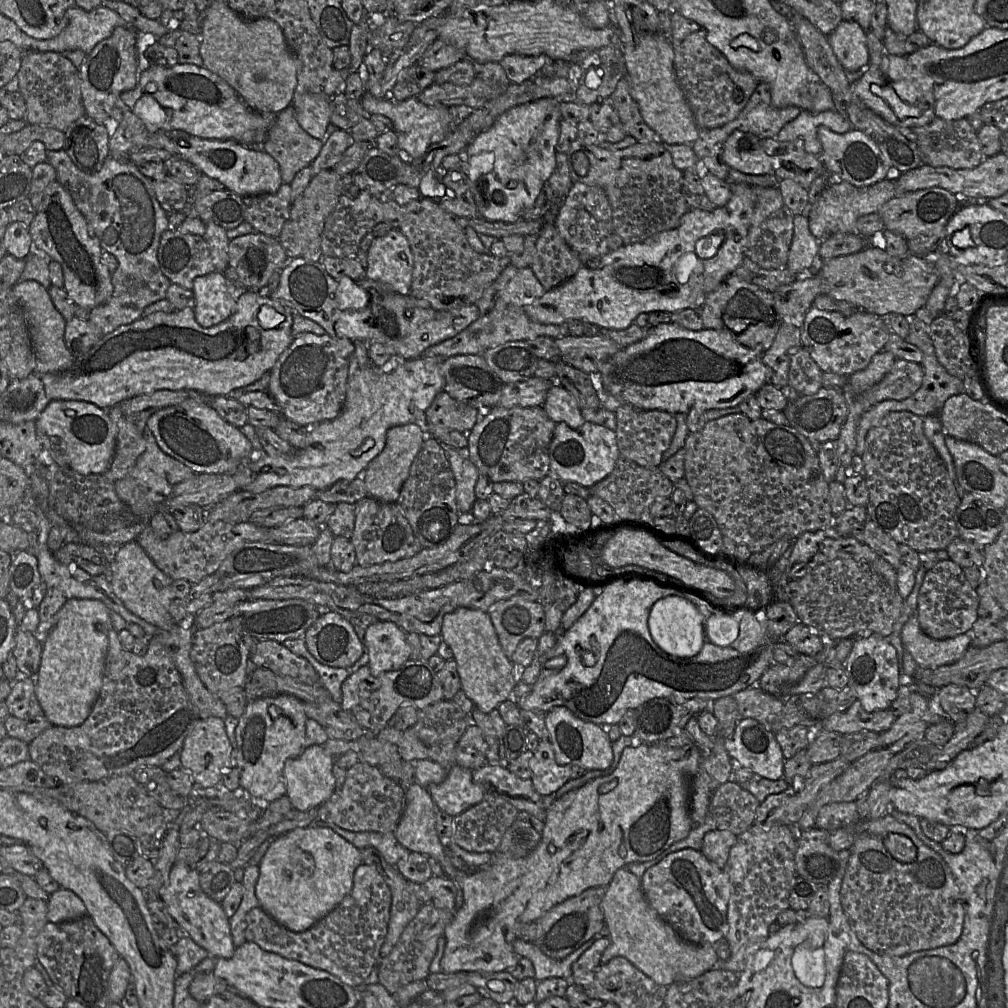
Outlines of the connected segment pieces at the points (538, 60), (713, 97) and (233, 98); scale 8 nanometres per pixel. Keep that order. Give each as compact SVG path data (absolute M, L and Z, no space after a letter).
M508 54L501 59L500 64L511 84L521 84L535 75L550 59L545 54Z
M706 30L695 31L674 42L674 67L677 80L699 128L718 128L734 120L748 103L760 81L735 69L728 59L707 40Z
M151 64L141 74L138 69L138 84L133 90L124 92L120 100L126 107L133 110L143 95L150 95L166 113L166 121L159 129L161 131L182 130L202 139L233 140L252 147L263 145L269 132L268 119L249 108L234 88L229 86L217 74L204 67L192 64L177 64L166 68Z

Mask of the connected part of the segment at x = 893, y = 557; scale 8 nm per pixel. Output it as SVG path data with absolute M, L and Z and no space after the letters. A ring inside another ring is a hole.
M868 519L862 529L853 533L853 537L864 542L896 569L902 564L899 543L872 520Z

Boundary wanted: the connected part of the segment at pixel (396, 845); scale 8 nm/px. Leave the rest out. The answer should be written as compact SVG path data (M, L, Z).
M319 820L312 822L311 825L331 828L360 850L369 847L375 848L382 854L384 859L393 866L411 852L398 842L394 832L354 832L343 829L334 823Z

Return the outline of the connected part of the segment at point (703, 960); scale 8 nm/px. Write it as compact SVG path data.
M626 868L619 869L605 887L602 910L604 924L609 929L608 938L612 945L616 947L617 956L627 959L659 985L667 987L672 984L686 983L718 965L719 958L714 946L711 944L697 945L682 939L650 906L642 891L640 878Z

